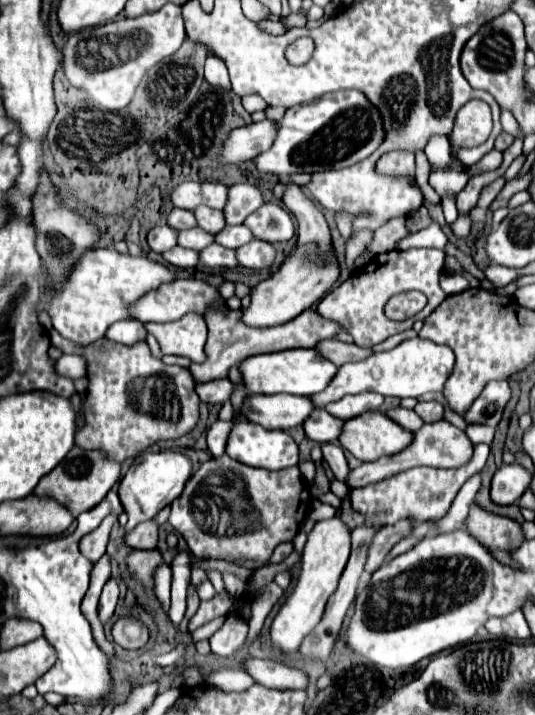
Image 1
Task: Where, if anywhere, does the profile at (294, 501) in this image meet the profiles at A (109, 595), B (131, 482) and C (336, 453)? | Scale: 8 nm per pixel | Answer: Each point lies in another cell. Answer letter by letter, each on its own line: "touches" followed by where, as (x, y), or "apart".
A: apart
B: touches (183, 488)
C: apart

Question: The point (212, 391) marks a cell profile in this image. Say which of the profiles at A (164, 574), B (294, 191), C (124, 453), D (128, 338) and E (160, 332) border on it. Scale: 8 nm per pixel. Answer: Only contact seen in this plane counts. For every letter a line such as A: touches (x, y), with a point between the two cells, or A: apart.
A: apart
B: apart
C: touches (196, 392)
D: apart
E: apart

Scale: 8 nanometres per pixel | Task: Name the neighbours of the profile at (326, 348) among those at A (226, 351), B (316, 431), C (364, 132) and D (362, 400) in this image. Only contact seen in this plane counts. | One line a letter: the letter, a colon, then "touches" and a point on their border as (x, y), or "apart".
A: touches (323, 339)
B: apart
C: apart
D: apart

